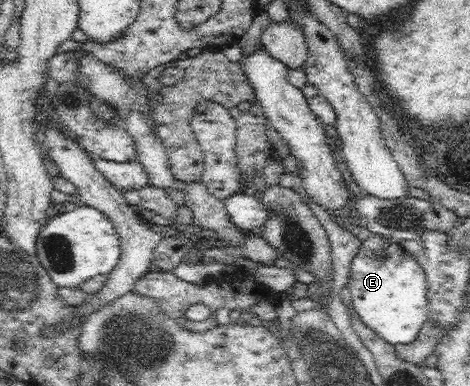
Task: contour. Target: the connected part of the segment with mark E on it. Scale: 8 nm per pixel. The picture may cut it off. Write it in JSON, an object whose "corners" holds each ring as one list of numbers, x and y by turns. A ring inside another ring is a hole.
{"corners":[[371,235,366,241,361,240,356,258,352,261,347,288,350,290,354,312,363,320,363,325,379,334,380,338,395,345,409,344,418,338,429,316,426,274,419,261,407,253,399,242,390,238]]}

